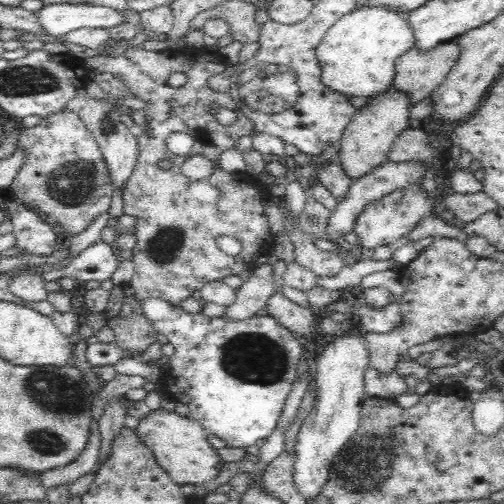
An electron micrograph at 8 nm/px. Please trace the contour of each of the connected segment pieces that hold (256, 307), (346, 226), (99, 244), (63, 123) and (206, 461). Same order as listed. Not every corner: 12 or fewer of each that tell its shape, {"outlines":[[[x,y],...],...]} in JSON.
{"outlines":[[[260,265],[236,291],[220,319],[256,316],[276,293],[271,266]],[[390,161],[353,181],[329,213],[326,238],[344,244],[368,204],[425,172]],[[100,240],[65,269],[39,280],[68,277],[85,285],[110,279],[118,266],[111,245]],[[67,106],[23,128],[10,187],[73,237],[109,210],[92,133]],[[155,410],[136,430],[177,485],[208,487],[225,463],[194,418]]]}

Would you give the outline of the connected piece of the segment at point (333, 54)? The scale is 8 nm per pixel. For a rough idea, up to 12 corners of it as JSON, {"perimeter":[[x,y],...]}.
{"perimeter":[[355,9],[315,48],[346,99],[390,89],[413,47],[406,16]]}

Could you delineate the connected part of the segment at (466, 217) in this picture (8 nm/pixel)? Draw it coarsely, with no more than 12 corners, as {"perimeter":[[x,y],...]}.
{"perimeter":[[484,190],[450,191],[443,205],[464,223],[500,206]]}

